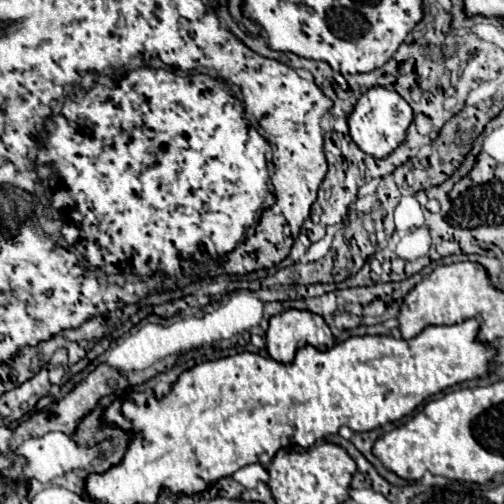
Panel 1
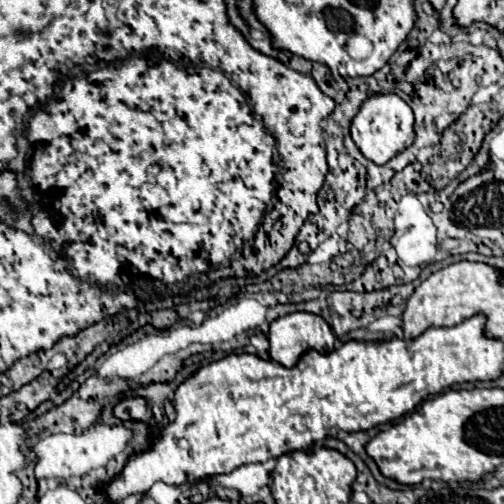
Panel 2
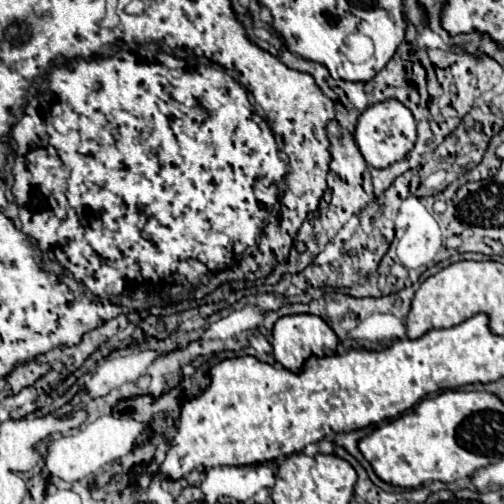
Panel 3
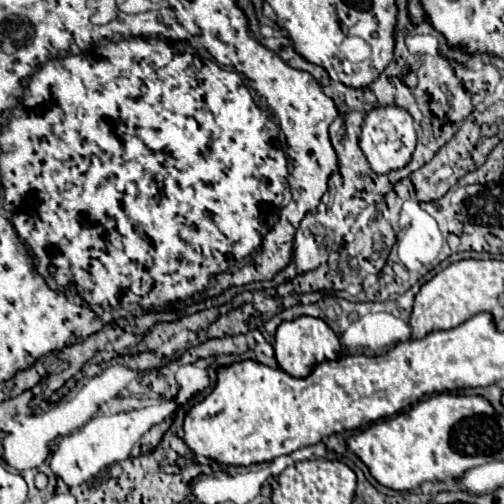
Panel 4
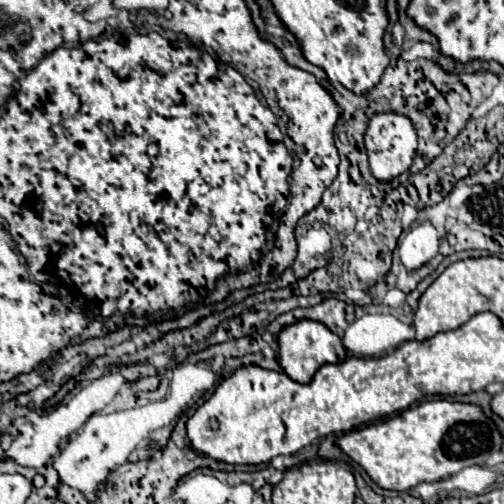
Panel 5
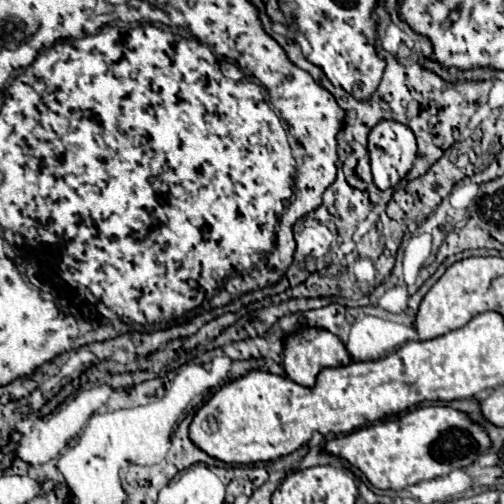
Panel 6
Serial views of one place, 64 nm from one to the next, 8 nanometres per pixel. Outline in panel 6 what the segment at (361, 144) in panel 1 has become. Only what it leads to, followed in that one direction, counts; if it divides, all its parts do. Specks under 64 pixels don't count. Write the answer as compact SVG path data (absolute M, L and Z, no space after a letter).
M384 120L372 128L368 152L374 184L380 190L388 190L410 172L416 158L416 138L408 126Z

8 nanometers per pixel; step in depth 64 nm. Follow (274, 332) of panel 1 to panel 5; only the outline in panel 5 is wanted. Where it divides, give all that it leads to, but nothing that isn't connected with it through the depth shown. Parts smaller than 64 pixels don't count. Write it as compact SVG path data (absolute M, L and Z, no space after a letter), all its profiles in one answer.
M300 320L292 326L286 326L278 336L278 346L280 346L278 356L282 370L300 384L308 384L320 366L338 364L348 356L342 340L336 334L332 334L324 324L312 320Z

